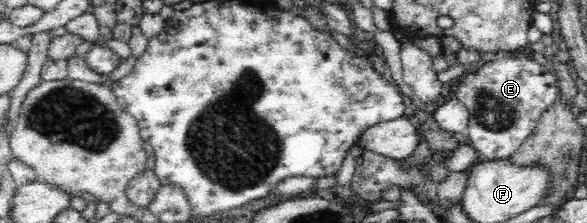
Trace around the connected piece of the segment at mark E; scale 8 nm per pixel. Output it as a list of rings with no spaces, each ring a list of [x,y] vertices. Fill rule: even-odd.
[[[497,54],[497,58],[481,65],[477,70],[466,72],[453,88],[452,95],[465,104],[470,113],[465,132],[476,149],[480,160],[508,159],[516,154],[519,146],[529,137],[537,119],[555,100],[559,100],[558,81],[547,66],[524,55]]]

